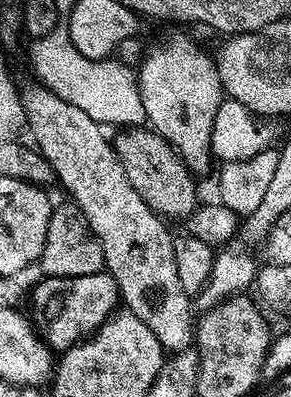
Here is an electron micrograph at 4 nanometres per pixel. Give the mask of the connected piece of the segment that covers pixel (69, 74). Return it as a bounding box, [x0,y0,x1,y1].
[32,22,145,128]

